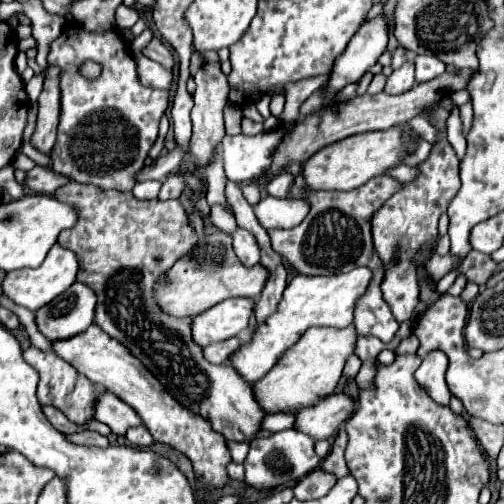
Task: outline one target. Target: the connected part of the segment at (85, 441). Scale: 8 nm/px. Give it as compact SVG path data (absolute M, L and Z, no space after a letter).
M82 430L76 434L64 434L68 442L72 444L82 444L82 446L98 446L98 448L106 448L106 436L100 436L94 430Z

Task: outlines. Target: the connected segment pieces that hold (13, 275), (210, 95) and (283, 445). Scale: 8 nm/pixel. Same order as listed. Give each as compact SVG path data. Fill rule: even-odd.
M54 244L46 256L46 260L38 268L22 268L16 272L8 272L2 292L18 306L26 306L28 310L40 310L48 302L52 302L56 296L60 296L64 290L68 290L76 282L78 272L78 260L76 254L68 248L62 248L60 244Z
M198 52L204 62L200 66L200 70L194 76L196 82L196 92L194 92L194 108L192 108L192 156L196 156L196 164L206 166L208 164L208 156L212 156L212 148L216 148L216 144L222 142L224 138L224 120L222 120L222 112L224 106L228 102L228 80L220 70L220 62L210 62L208 58L218 58L216 52Z
M294 430L270 434L270 438L258 438L250 442L248 458L244 460L244 482L256 490L272 490L288 480L300 480L320 466L320 458L314 452L314 440Z

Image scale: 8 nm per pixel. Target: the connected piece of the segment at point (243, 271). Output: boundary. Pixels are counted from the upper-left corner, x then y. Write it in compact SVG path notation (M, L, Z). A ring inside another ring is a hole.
M212 232L200 238L196 248L184 256L184 260L178 260L174 268L168 270L168 284L156 286L156 298L160 308L168 312L170 316L196 316L200 312L206 312L214 304L220 304L226 298L246 296L246 298L258 298L260 292L266 286L266 280L270 278L268 268L262 264L256 266L244 266L234 250L232 240L226 232Z

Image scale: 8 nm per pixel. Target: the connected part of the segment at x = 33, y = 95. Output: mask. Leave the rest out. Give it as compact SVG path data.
M36 74L32 80L26 82L26 92L28 92L28 96L30 96L32 102L38 100L38 96L42 92L42 82L44 82L44 76L42 74Z

